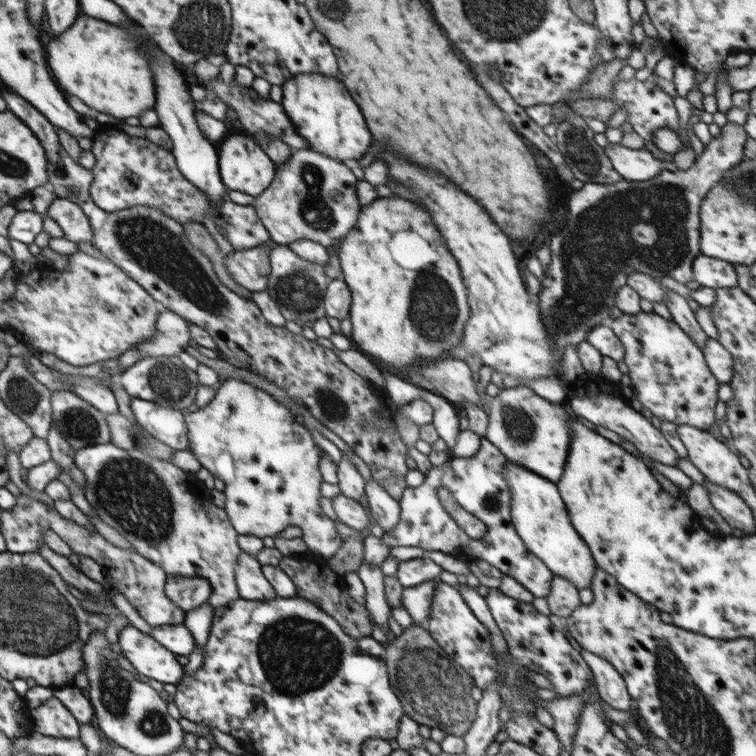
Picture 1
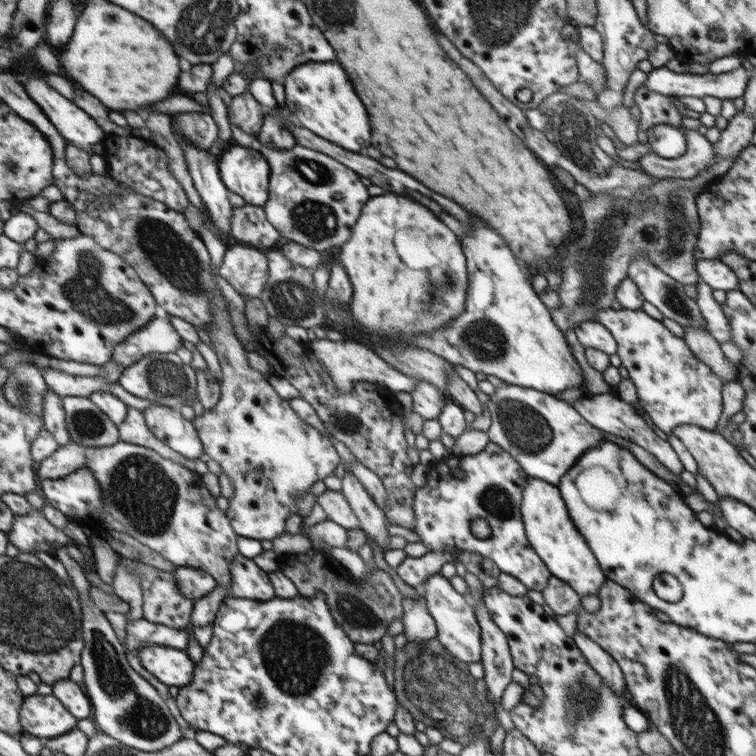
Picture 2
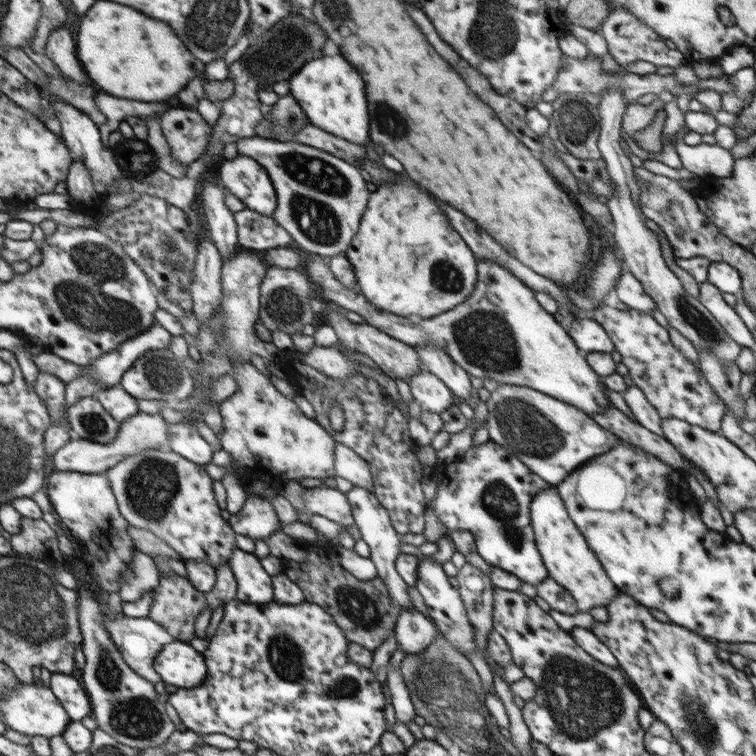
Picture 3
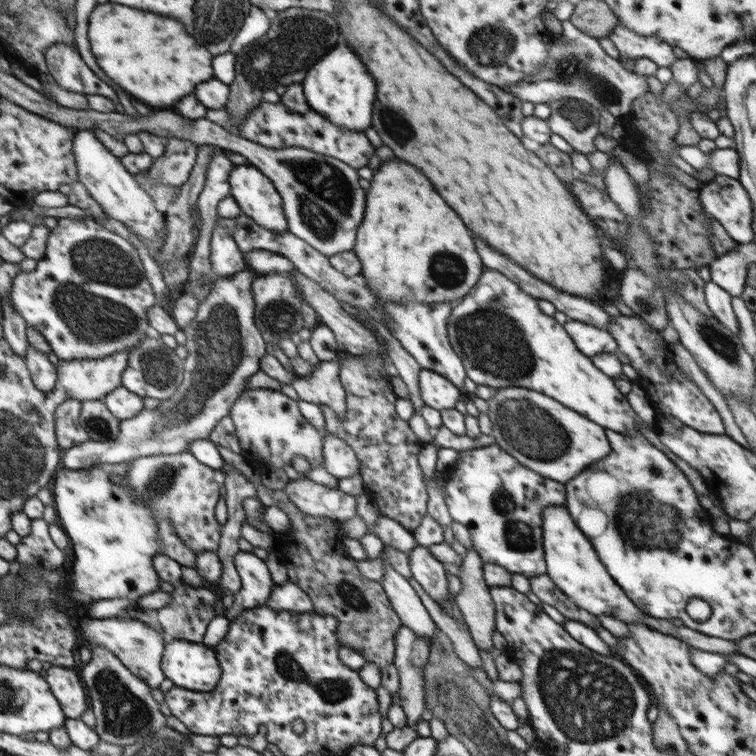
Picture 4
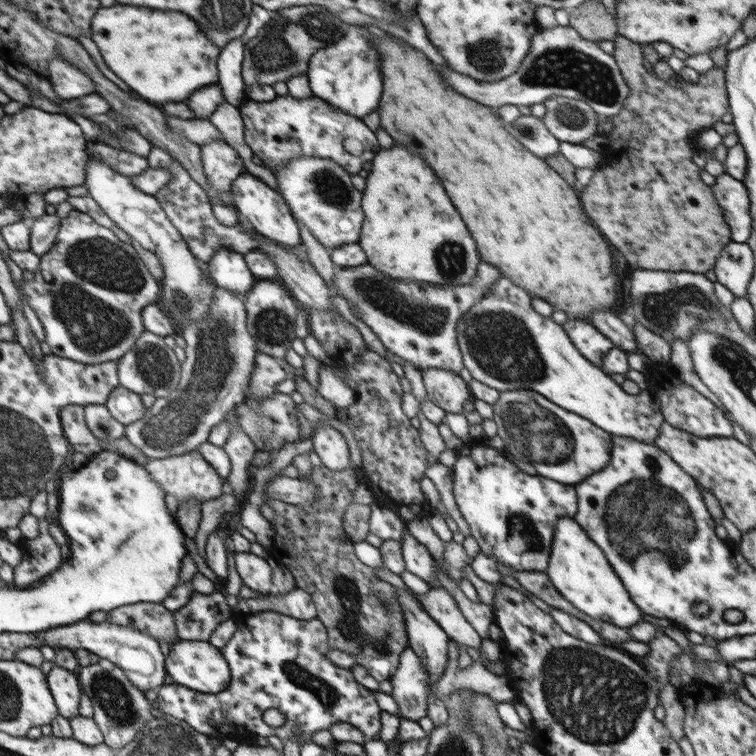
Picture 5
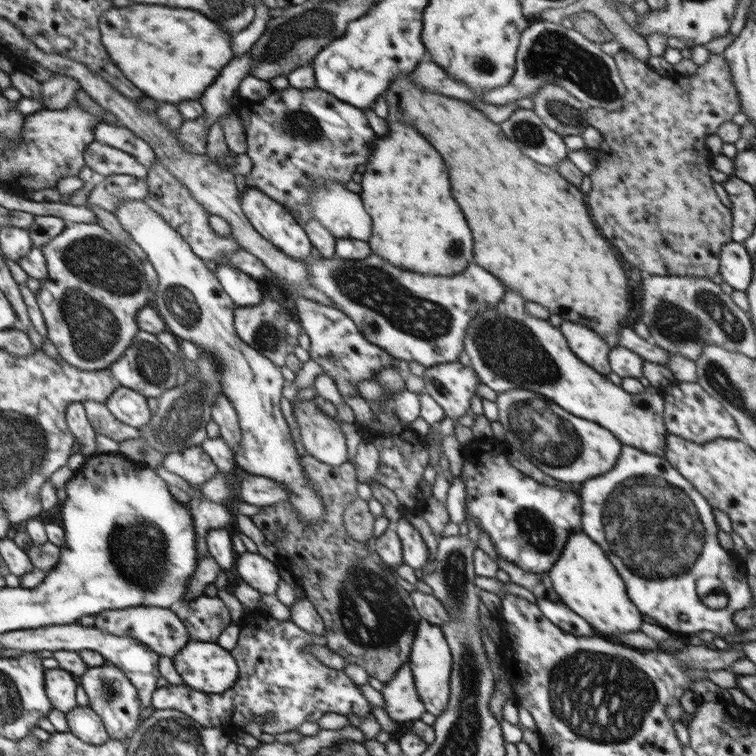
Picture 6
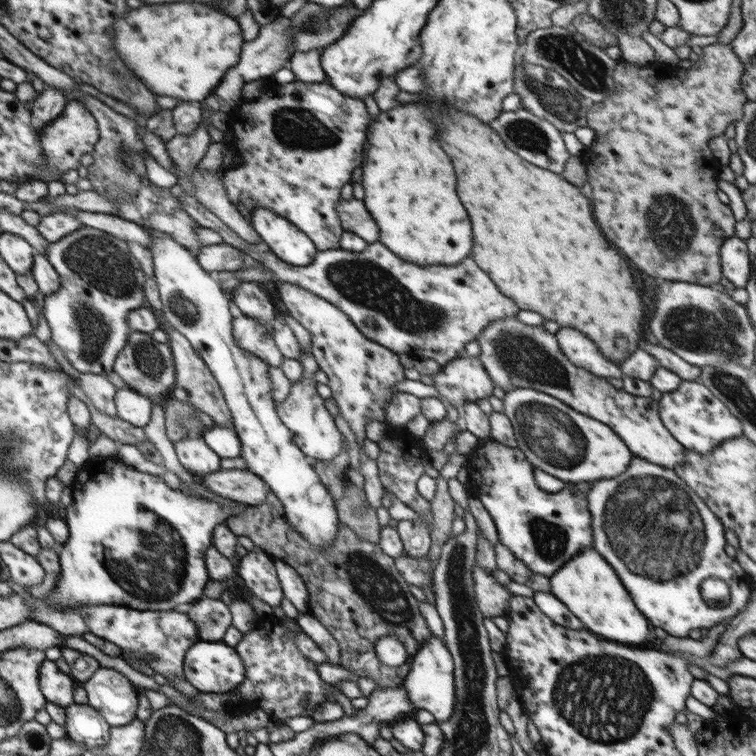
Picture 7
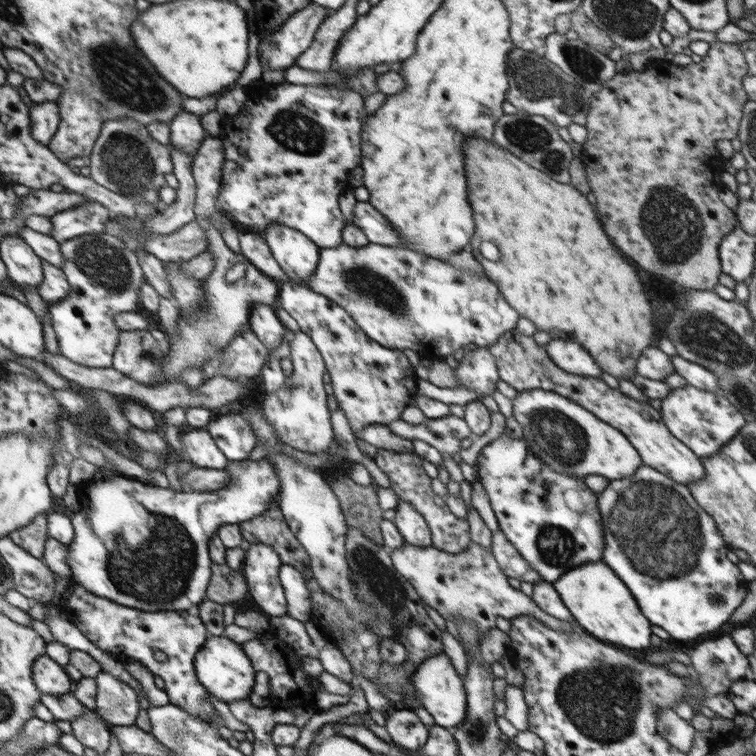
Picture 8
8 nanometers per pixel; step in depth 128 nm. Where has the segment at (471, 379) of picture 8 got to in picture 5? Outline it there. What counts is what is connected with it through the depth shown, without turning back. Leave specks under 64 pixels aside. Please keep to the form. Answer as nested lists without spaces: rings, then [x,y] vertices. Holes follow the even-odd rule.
[[[427,368],[422,372],[427,398],[446,413],[464,414],[463,405],[470,398],[469,385],[454,372]]]

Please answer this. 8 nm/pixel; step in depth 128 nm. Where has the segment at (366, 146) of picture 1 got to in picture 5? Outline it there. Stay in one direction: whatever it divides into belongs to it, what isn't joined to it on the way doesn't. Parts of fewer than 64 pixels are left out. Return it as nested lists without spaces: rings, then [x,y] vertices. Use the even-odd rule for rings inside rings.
[[[350,27],[349,34],[311,56],[306,74],[313,96],[356,118],[364,118],[364,114],[370,114],[378,108],[382,76],[376,48],[370,44],[371,36],[372,29]]]

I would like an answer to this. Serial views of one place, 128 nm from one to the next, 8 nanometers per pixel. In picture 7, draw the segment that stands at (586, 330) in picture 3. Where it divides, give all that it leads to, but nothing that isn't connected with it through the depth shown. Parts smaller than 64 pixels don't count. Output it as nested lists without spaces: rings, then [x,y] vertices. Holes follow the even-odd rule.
[[[560,328],[555,335],[562,352],[576,366],[580,366],[600,378],[623,380],[625,377],[619,370],[619,366],[606,360],[606,357],[600,354],[598,346],[590,338],[586,338],[580,330]]]

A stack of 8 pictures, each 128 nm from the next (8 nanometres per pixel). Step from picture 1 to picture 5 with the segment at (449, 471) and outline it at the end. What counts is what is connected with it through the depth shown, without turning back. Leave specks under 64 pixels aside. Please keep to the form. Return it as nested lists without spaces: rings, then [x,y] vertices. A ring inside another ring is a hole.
[[[492,447],[472,448],[470,454],[460,450],[452,459],[454,465],[453,496],[463,519],[470,526],[471,535],[478,542],[486,556],[496,558],[500,564],[511,566],[513,570],[545,572],[548,568],[554,527],[558,518],[573,518],[577,512],[576,488],[564,486],[561,482],[530,475],[522,471],[504,454]]]

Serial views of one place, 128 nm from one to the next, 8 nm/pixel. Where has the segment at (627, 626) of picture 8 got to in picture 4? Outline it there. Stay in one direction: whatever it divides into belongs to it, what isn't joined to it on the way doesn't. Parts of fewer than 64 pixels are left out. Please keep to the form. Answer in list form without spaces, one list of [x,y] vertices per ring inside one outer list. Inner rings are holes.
[[[546,506],[541,511],[541,518],[547,575],[554,581],[557,588],[581,609],[596,617],[602,614],[610,615],[626,624],[634,621],[646,623],[664,634],[674,635],[689,646],[701,651],[722,655],[737,653],[739,649],[734,641],[708,636],[684,625],[678,627],[670,619],[654,618],[642,612],[610,576],[606,566],[602,564],[602,560],[598,558],[596,550],[592,548],[592,543],[582,534],[574,519],[570,518],[565,506]]]

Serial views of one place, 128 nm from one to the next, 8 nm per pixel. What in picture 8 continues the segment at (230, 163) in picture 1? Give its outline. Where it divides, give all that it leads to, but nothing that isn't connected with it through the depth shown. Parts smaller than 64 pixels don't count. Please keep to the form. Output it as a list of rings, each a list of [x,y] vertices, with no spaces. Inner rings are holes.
[[[272,222],[264,233],[272,256],[288,280],[307,285],[308,275],[312,275],[318,265],[321,248],[305,234],[284,223]]]

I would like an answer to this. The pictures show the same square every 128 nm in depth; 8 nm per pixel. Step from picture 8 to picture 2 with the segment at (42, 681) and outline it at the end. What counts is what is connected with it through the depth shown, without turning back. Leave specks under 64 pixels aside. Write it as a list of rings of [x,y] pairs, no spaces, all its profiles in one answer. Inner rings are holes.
[[[71,679],[53,684],[54,695],[79,720],[92,718],[93,708],[84,687]]]

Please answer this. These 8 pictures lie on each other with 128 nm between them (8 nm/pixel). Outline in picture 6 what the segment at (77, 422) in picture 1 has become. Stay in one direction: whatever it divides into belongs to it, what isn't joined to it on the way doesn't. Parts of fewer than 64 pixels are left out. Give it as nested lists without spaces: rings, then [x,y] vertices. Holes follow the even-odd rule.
[[[87,401],[82,403],[95,434],[106,436],[115,442],[139,438],[139,431],[128,423],[122,423],[111,414],[104,403]]]

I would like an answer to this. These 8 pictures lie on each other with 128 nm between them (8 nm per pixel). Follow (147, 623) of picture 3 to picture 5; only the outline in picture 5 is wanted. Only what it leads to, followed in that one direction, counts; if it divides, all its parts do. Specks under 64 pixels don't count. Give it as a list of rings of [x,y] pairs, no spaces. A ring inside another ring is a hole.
[[[86,618],[66,626],[34,633],[34,635],[43,642],[43,645],[51,646],[53,649],[68,648],[77,652],[83,649],[98,655],[99,658],[108,659],[124,669],[124,673],[140,690],[158,688],[167,683],[166,656],[162,654],[157,638],[146,631],[110,621],[98,623],[96,619]]]

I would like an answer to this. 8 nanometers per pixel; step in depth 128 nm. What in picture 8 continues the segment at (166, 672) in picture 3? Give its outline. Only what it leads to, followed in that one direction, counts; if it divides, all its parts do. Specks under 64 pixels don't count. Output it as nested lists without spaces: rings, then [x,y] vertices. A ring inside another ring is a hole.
[[[223,635],[206,639],[195,658],[195,670],[209,694],[226,703],[249,697],[256,683],[256,670],[252,668],[252,662],[244,653],[242,646]]]

